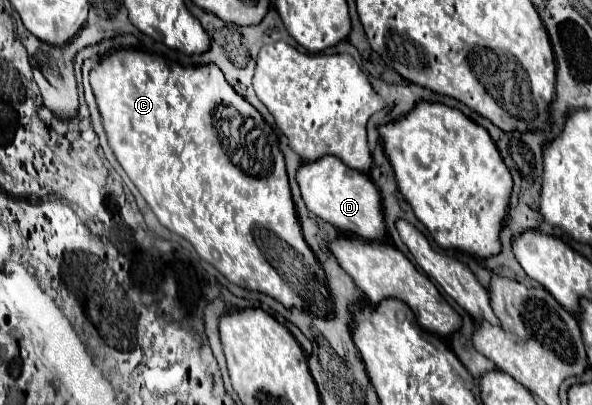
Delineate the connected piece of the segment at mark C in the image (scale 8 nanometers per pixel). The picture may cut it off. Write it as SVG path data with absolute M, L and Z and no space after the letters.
M117 50L91 70L91 86L119 164L165 228L189 240L195 252L213 264L229 282L263 292L285 308L309 306L307 312L313 316L333 316L325 272L317 264L317 258L313 258L297 220L277 134L227 84L215 64L181 66L157 54Z

